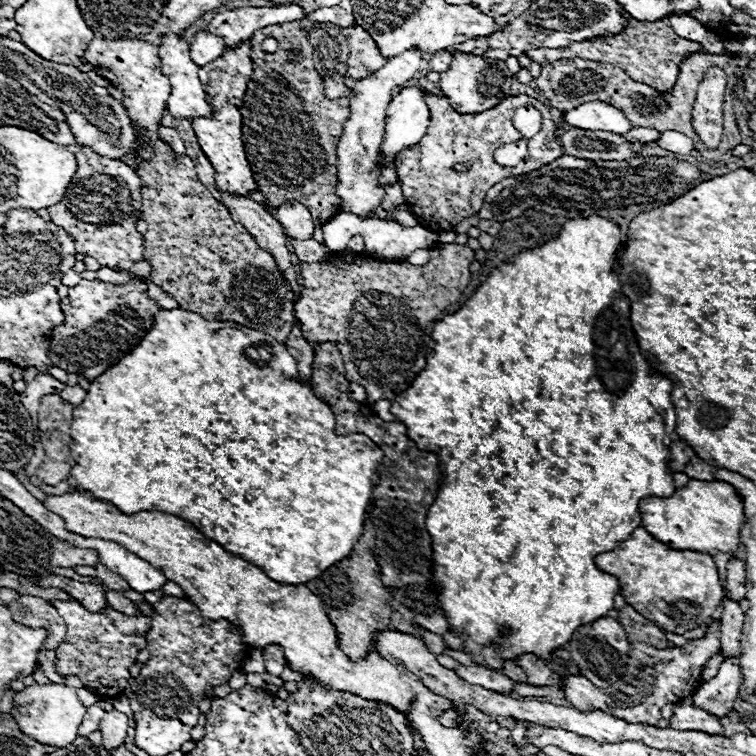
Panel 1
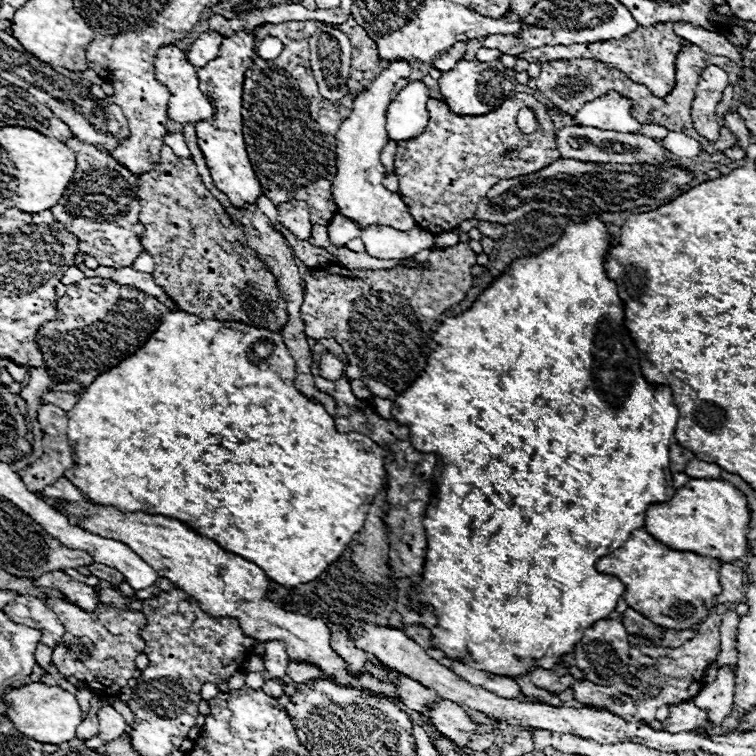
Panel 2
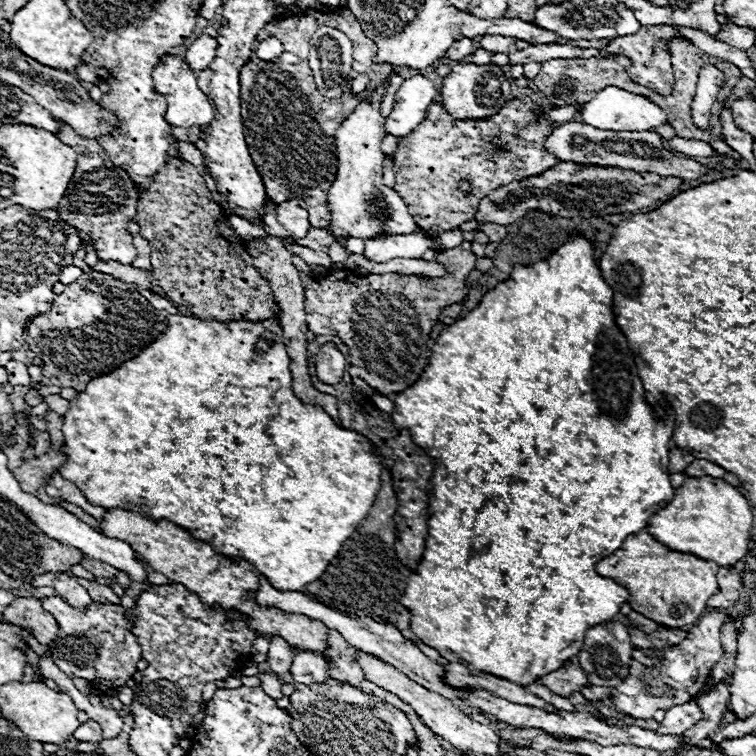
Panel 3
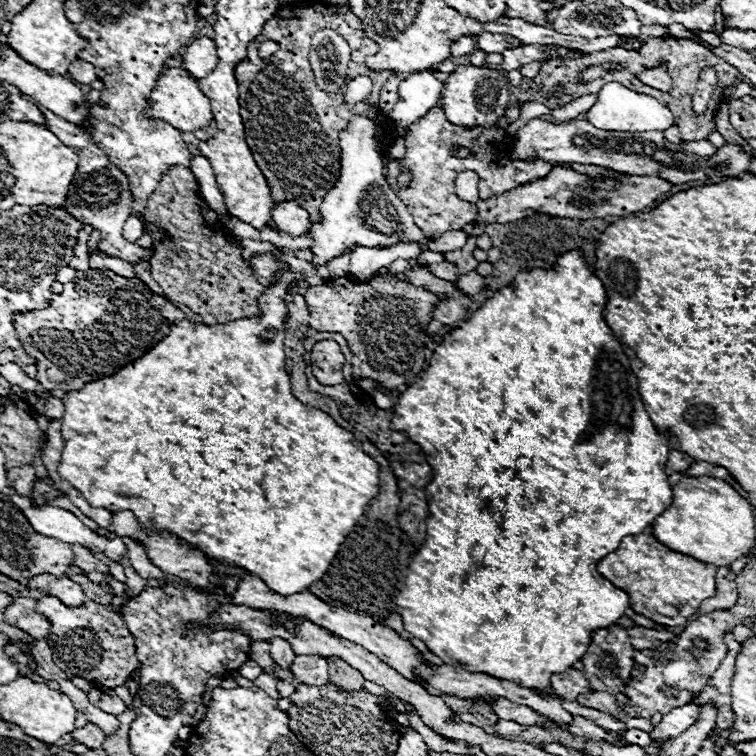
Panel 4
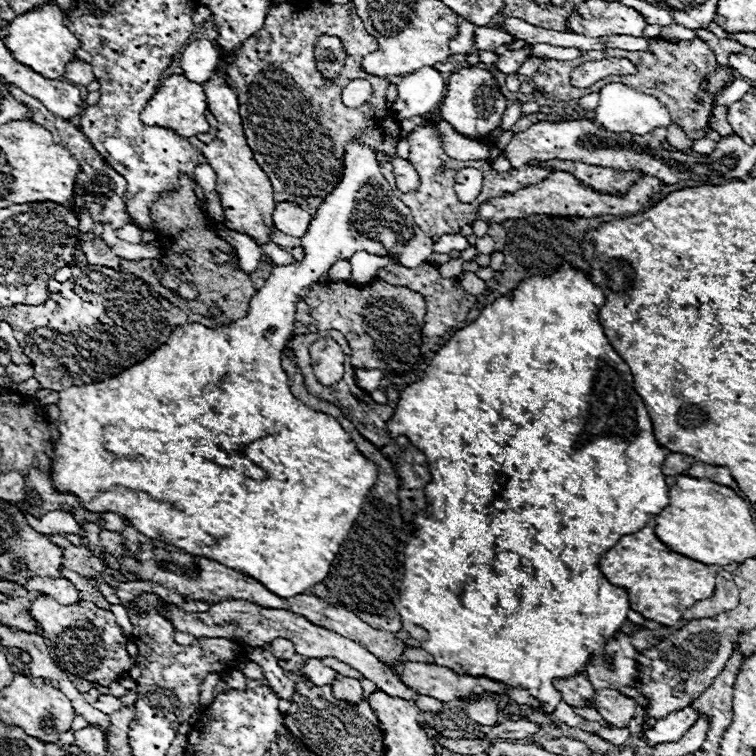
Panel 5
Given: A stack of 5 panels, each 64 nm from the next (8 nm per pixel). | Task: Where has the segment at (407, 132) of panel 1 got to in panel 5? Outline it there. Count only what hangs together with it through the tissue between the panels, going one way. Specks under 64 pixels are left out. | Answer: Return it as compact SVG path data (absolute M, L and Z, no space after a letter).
M424 68L416 74L408 74L398 84L398 100L392 106L396 120L434 112L442 102L446 82L436 68Z

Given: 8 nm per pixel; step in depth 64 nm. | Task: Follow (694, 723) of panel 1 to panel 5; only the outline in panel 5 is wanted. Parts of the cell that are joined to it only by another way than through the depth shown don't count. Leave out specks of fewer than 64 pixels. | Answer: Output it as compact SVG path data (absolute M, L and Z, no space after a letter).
M690 706L680 712L672 712L666 718L660 718L652 728L644 730L644 742L648 746L656 746L662 742L678 742L686 734L686 730L694 726L696 720L698 712Z

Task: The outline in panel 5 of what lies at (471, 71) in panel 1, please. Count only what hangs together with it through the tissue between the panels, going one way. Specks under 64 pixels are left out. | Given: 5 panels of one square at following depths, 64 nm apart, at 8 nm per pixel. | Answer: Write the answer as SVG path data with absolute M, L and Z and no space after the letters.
M460 68L458 72L454 72L448 78L446 88L448 90L446 90L444 102L440 104L440 116L448 124L452 124L460 134L482 140L494 128L500 126L502 114L506 110L506 98L500 92L500 88L490 72L480 70L480 68Z

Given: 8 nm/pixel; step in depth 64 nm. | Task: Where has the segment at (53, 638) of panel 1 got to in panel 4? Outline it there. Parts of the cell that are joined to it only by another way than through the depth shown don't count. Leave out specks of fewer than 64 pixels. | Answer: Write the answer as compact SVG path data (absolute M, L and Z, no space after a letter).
M16 598L4 610L4 618L8 624L24 630L32 638L46 638L50 634L50 622L36 612L34 598Z

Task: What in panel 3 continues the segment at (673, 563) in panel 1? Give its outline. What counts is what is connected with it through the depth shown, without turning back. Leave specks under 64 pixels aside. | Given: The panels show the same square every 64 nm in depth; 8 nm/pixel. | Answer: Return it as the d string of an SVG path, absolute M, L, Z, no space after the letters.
M638 532L628 536L620 550L602 558L596 564L600 576L612 578L630 592L628 604L632 610L640 610L646 618L652 618L664 628L684 628L694 624L706 612L706 600L718 594L718 564L712 560L702 560L692 554L682 554L666 548L654 540L648 532Z

